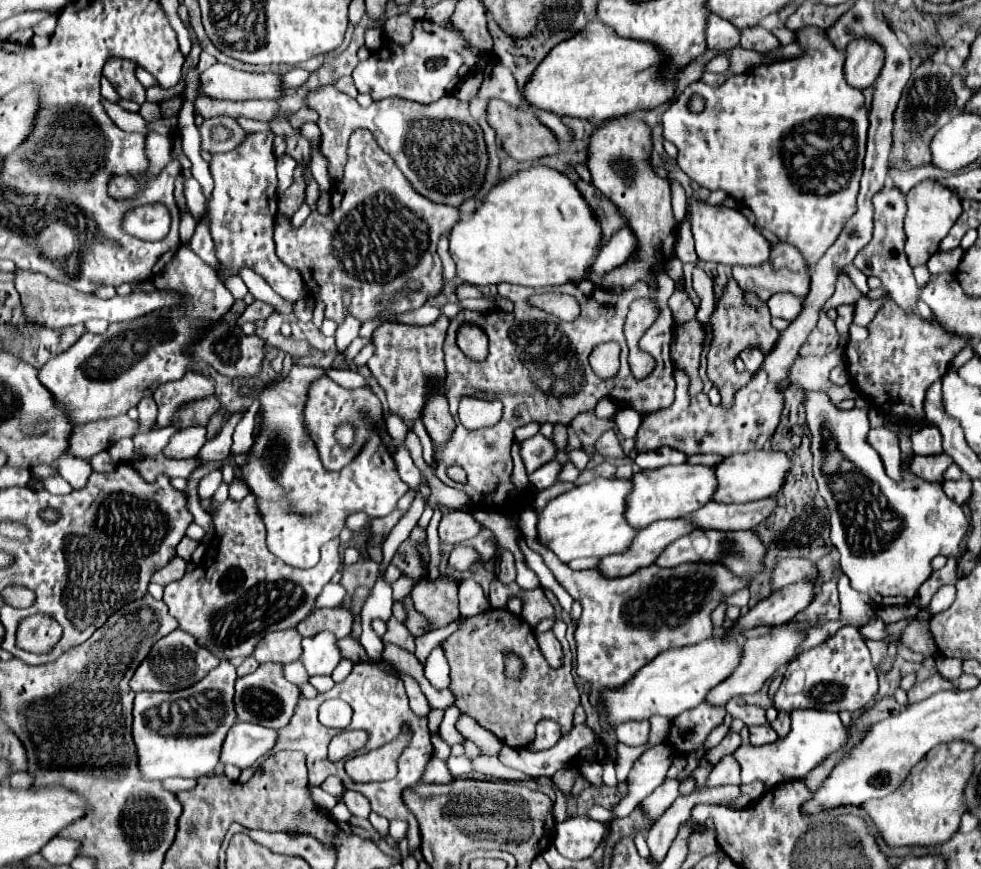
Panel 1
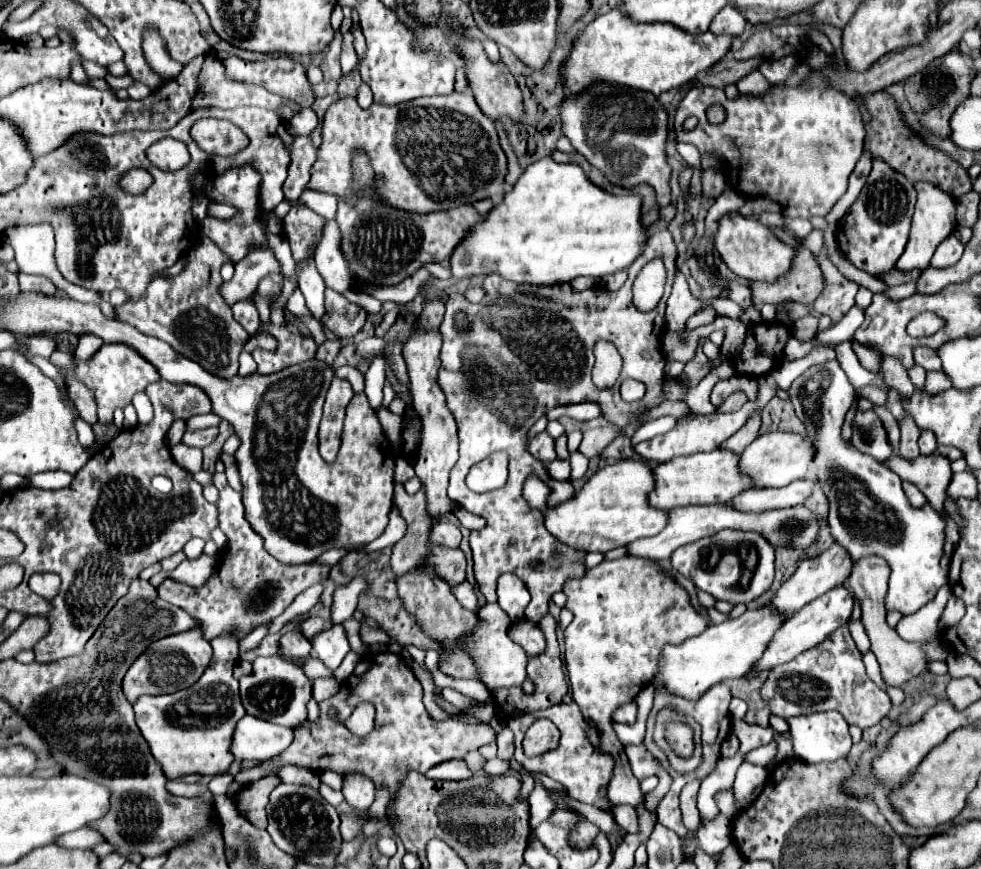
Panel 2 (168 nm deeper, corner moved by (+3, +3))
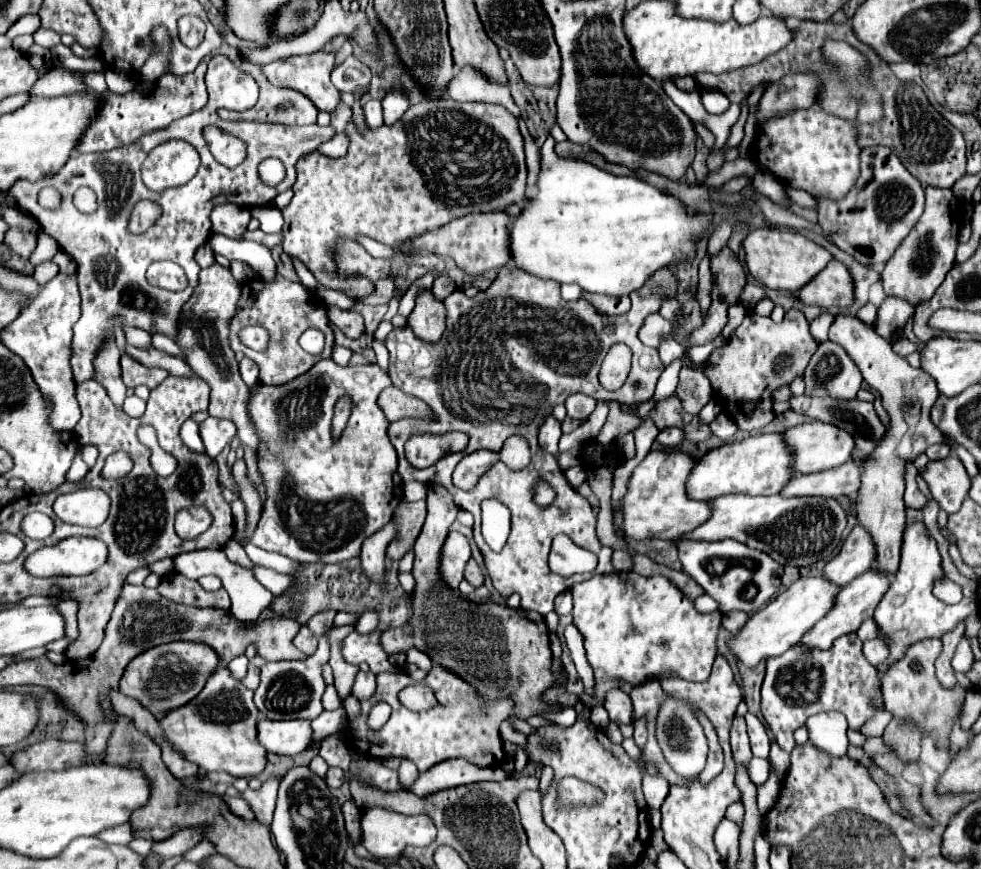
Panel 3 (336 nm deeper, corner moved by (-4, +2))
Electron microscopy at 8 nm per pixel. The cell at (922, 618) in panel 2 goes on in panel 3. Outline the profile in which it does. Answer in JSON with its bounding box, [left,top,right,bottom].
[863,639,887,665]

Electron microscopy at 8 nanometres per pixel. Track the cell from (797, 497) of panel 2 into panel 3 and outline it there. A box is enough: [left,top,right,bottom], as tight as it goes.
[783,461,861,497]

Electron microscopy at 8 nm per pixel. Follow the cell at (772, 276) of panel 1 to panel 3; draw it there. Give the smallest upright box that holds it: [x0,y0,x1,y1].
[797,261,855,307]

